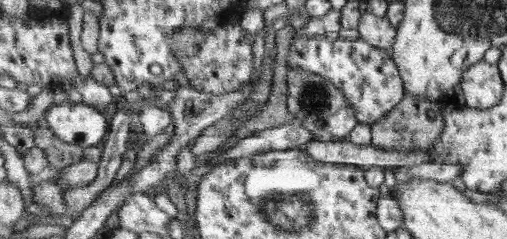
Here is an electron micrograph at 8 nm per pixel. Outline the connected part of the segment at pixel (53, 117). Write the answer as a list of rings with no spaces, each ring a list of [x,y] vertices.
[[[71,101],[51,105],[43,114],[51,130],[60,138],[61,142],[71,144],[76,148],[80,145],[83,148],[97,146],[105,138],[107,120],[95,106],[87,105],[84,102],[74,103]]]

